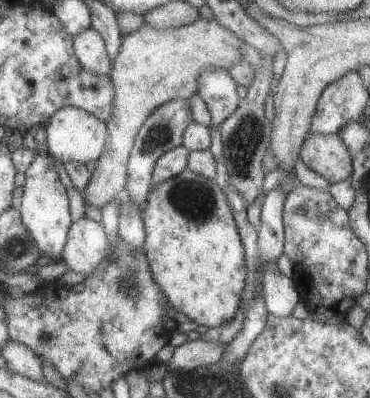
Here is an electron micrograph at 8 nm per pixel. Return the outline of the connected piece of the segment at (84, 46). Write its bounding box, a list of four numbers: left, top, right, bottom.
[74,26,114,75]

